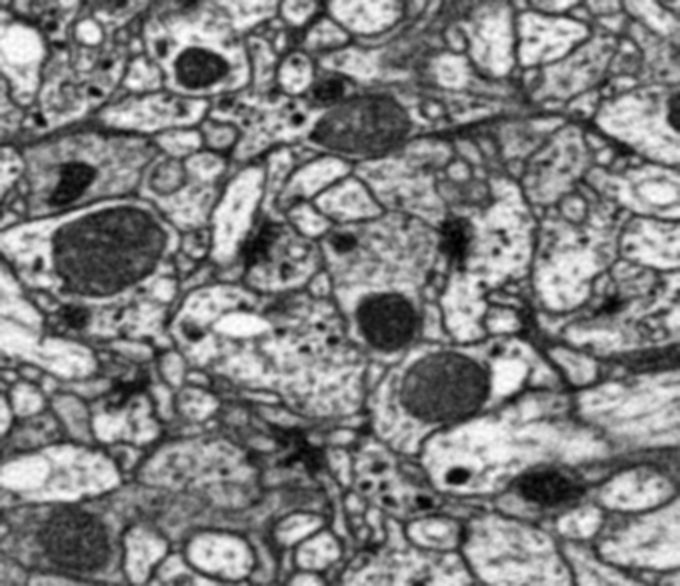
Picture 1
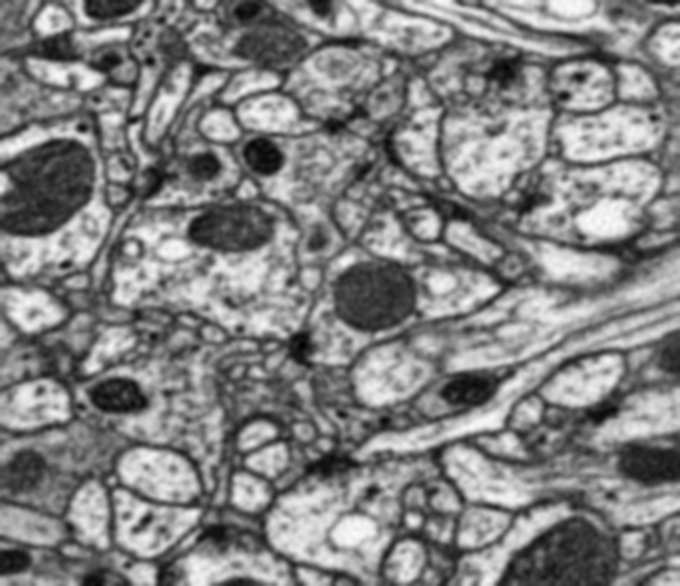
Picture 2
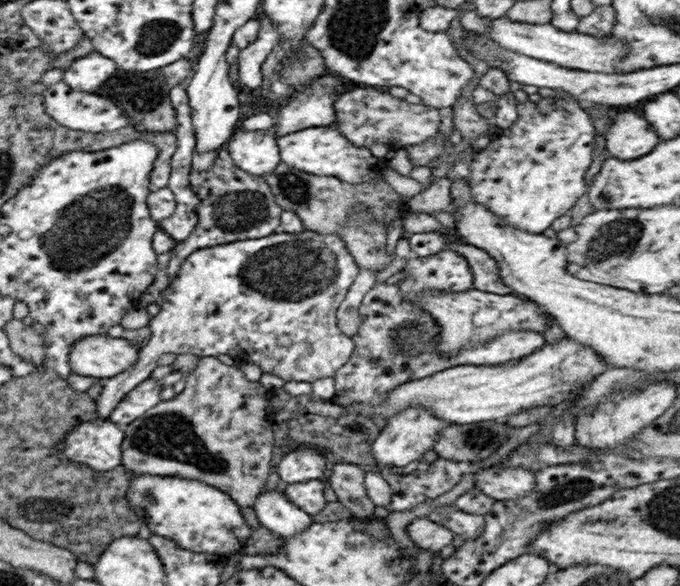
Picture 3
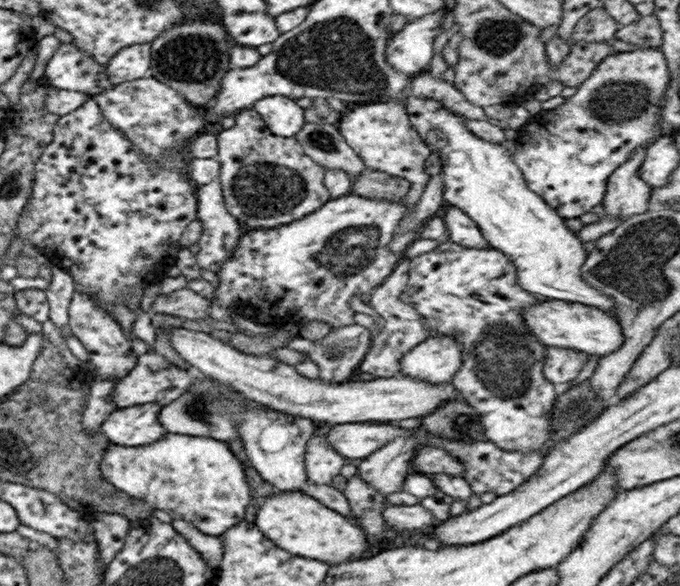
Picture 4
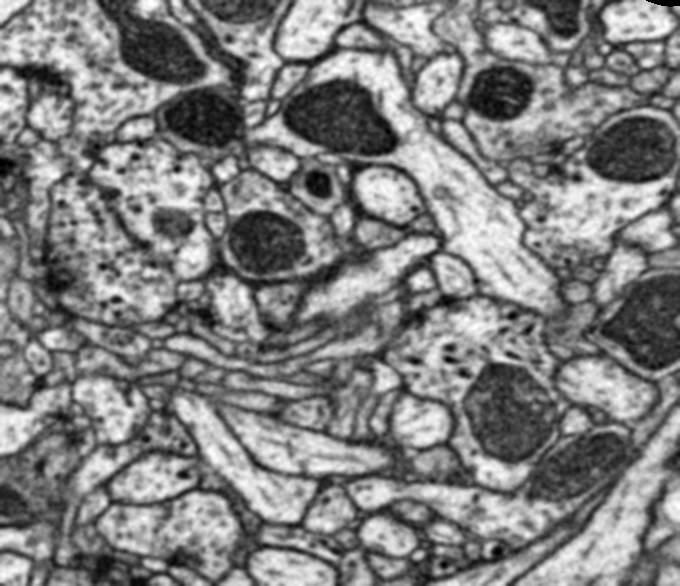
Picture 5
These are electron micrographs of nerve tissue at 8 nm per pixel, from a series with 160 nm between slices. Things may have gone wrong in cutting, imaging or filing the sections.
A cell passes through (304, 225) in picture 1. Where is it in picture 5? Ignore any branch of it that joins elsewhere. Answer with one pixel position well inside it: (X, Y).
(273, 162)

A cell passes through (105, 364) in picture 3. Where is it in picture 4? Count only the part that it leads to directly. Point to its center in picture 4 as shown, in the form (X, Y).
(276, 386)

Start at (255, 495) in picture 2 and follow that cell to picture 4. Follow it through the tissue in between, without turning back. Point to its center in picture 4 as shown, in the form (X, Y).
(275, 443)

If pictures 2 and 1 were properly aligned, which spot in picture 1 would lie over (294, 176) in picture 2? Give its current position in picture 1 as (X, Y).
(366, 261)

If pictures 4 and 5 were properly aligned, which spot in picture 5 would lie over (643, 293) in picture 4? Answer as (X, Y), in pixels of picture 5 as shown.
(652, 346)

